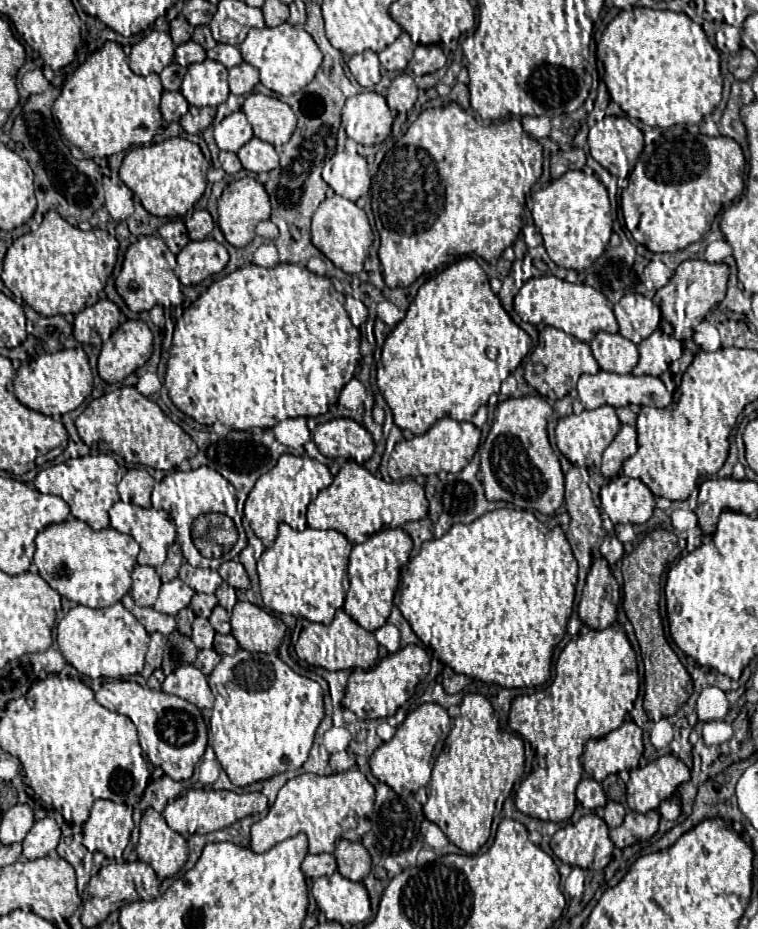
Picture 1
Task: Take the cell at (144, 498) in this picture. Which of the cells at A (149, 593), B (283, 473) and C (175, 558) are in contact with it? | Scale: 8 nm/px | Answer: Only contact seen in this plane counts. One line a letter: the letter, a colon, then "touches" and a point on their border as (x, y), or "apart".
A: apart
B: apart
C: apart

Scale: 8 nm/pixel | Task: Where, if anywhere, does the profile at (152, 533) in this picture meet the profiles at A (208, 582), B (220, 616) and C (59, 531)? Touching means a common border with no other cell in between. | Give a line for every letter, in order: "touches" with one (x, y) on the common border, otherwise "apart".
A: apart
B: apart
C: touches (132, 538)

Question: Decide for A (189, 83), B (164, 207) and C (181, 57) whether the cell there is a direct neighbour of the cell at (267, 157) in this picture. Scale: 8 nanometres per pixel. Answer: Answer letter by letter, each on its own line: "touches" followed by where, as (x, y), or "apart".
A: apart
B: apart
C: apart

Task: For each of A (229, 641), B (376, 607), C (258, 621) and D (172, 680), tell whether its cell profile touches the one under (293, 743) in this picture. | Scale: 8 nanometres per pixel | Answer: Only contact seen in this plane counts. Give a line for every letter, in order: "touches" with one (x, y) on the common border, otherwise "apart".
A: touches (229, 654)
B: apart
C: touches (256, 652)
D: touches (211, 691)

